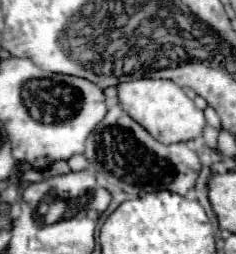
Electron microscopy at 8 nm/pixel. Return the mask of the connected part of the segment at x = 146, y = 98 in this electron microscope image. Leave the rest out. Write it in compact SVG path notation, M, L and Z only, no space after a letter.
M139 79L117 85L117 97L123 111L139 121L147 133L151 133L159 143L179 143L197 139L203 133L205 117L203 111L185 95L185 91L169 79Z

